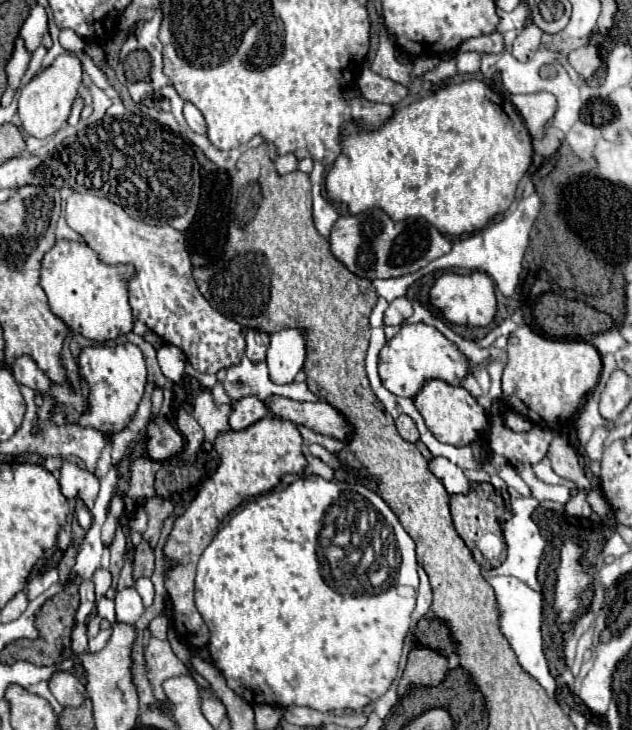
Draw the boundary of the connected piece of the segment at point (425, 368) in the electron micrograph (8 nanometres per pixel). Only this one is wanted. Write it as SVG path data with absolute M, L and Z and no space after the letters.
M403 324L401 330L381 349L378 372L389 392L395 396L415 398L423 384L435 378L447 382L449 386L461 386L461 380L469 374L469 362L463 352L437 328L427 324Z

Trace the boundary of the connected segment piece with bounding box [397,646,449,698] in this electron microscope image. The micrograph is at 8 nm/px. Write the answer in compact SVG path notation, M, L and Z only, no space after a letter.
M425 646L411 648L409 662L399 682L397 694L399 698L403 698L409 692L409 686L425 686L425 688L437 686L447 678L447 674L449 674L447 658Z

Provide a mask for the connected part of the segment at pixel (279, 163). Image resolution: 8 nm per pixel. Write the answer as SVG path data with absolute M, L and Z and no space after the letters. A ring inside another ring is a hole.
M287 154L287 156L279 156L275 160L275 170L279 176L285 176L293 170L297 170L297 158L293 158L293 154Z

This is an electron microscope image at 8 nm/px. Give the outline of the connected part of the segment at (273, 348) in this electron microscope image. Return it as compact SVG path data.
M289 328L271 334L271 346L267 350L269 378L275 384L289 384L303 368L305 362L305 338L301 330Z

